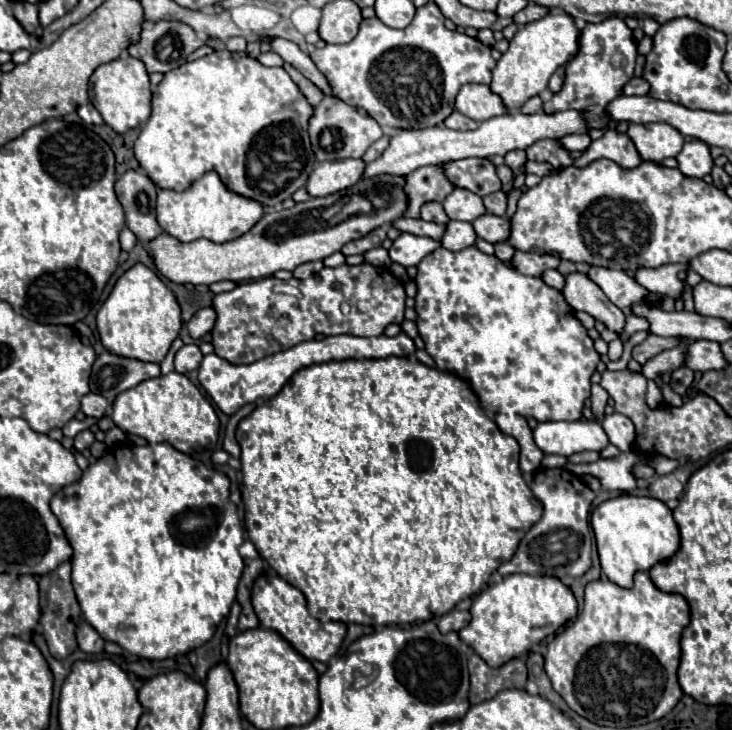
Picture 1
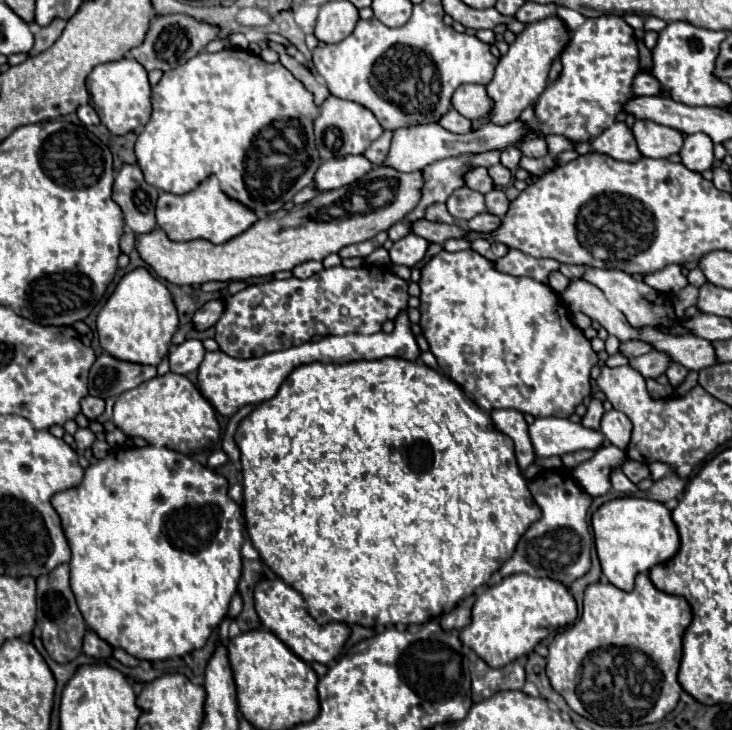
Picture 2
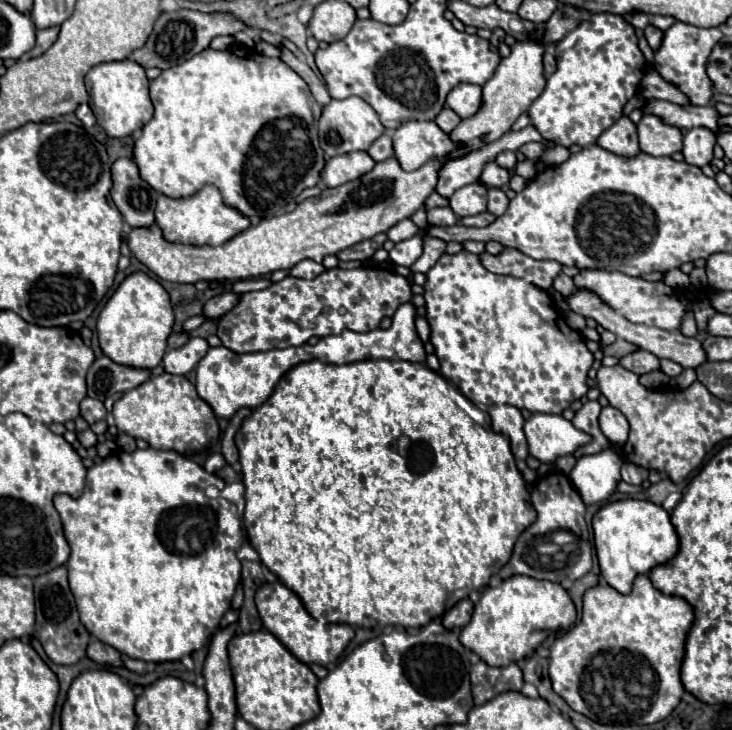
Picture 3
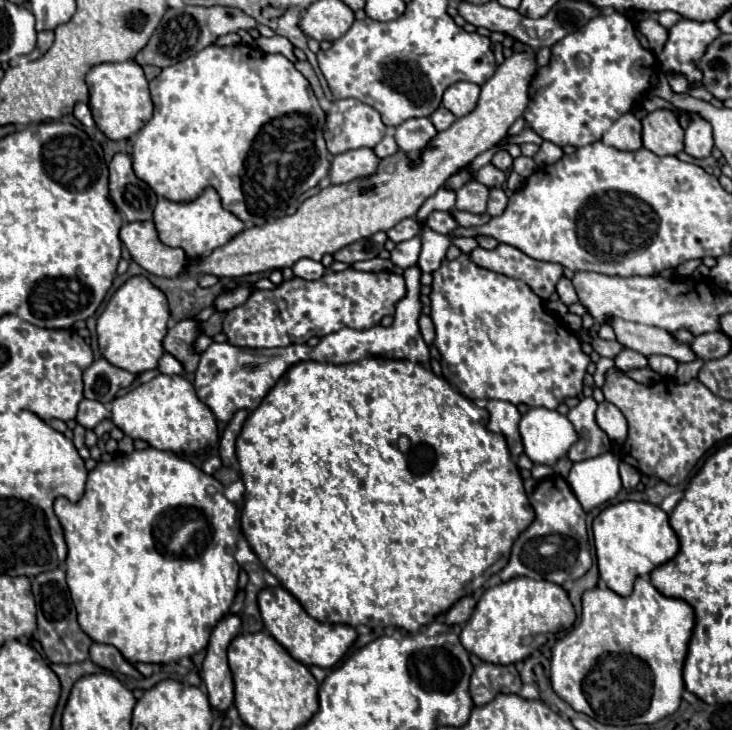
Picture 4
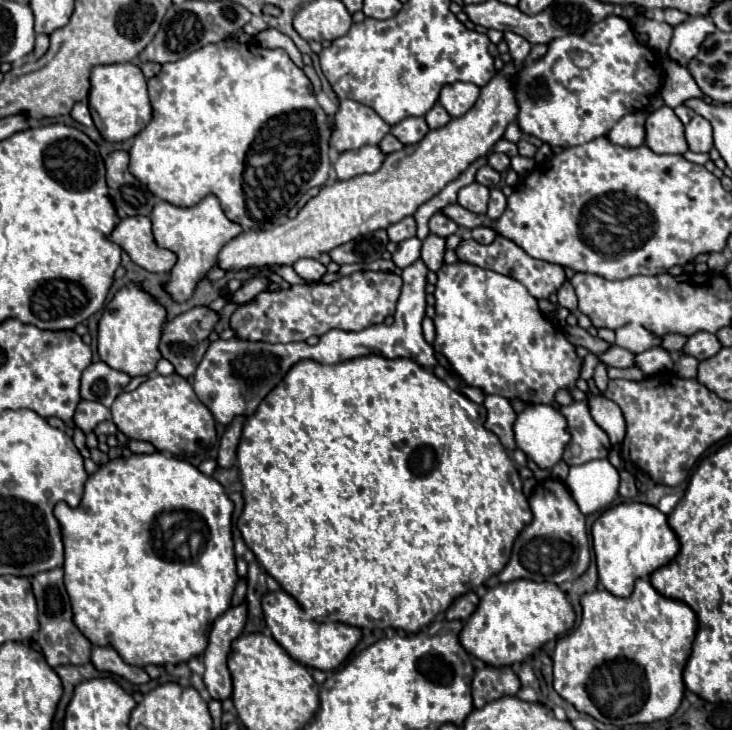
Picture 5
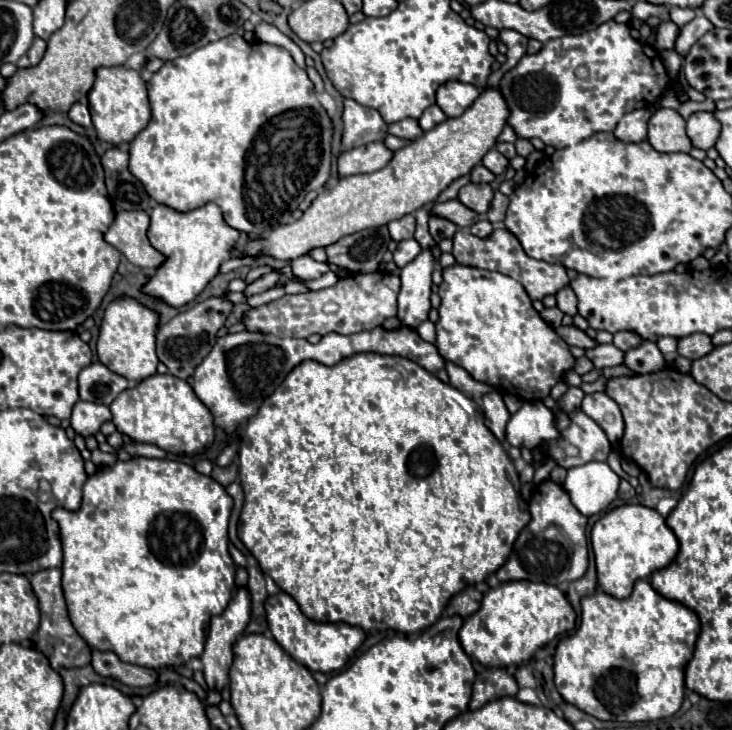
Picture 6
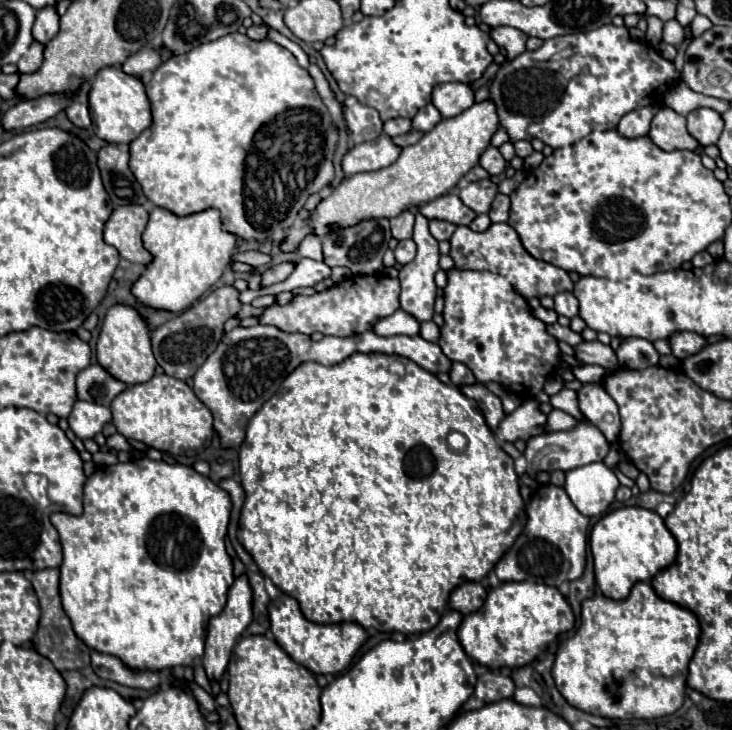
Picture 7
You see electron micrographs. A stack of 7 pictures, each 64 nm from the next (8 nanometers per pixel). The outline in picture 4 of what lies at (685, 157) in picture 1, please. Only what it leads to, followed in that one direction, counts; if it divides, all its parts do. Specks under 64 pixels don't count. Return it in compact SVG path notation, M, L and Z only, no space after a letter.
M698 118L686 128L686 140L684 140L684 152L690 154L692 158L708 158L714 148L714 138L712 138L712 126Z

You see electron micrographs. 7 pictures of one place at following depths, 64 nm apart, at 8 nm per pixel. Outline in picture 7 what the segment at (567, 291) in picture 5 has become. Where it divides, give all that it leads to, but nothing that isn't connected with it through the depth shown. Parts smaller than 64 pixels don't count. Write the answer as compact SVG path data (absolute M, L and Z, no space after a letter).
M560 292L560 294L556 294L554 302L556 302L554 310L558 314L568 316L568 318L572 318L572 316L578 314L578 300L576 300L576 296L572 292Z

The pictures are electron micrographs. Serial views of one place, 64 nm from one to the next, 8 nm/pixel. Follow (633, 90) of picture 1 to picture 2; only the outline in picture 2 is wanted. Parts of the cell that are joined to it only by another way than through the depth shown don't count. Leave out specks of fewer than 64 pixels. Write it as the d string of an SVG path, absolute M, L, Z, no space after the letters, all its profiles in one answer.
M638 74L632 82L632 92L636 96L656 96L660 92L660 84L650 74Z

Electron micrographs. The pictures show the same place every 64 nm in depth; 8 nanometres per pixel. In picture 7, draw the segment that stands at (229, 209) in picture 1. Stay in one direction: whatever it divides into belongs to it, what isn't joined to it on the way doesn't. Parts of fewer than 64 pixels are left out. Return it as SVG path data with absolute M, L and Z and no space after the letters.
M156 206L150 212L142 240L154 260L146 266L146 272L138 278L132 292L142 304L170 312L180 312L198 300L222 276L236 246L236 236L222 228L220 212L216 208L176 216L170 210Z

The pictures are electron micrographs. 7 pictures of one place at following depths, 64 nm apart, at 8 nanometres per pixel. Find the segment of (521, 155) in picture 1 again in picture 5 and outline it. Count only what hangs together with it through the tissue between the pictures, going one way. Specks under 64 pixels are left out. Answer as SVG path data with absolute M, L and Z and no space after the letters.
M490 154L488 156L488 166L498 170L500 174L504 174L510 168L510 158L506 154Z

